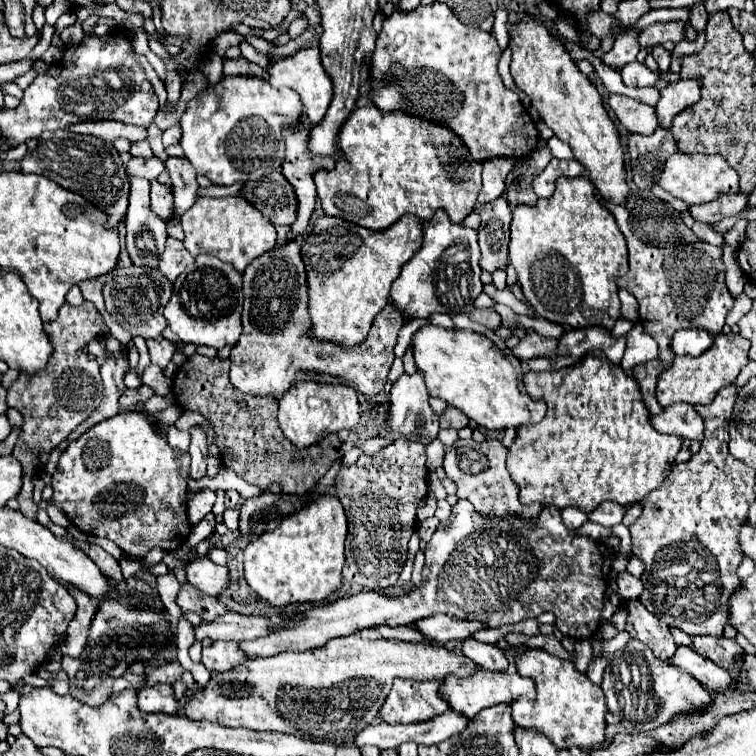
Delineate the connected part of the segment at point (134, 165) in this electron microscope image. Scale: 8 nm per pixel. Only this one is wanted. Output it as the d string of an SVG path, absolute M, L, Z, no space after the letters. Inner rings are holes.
M131 156L127 162L127 174L129 176L139 176L145 180L155 180L163 172L163 162L157 156L151 158L135 158Z

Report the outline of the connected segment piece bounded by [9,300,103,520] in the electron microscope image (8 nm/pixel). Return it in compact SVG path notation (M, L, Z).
M85 300L85 304L77 308L63 304L57 320L45 324L45 332L53 346L47 366L33 376L23 372L21 378L9 388L9 408L23 414L23 432L13 448L13 456L17 456L17 460L23 464L23 486L17 494L17 502L19 510L27 518L35 520L39 512L39 506L33 502L33 476L41 472L43 464L49 460L49 452L65 440L51 436L69 436L101 404L103 382L99 376L99 364L81 352L81 346L101 334L101 326L103 320L91 302Z

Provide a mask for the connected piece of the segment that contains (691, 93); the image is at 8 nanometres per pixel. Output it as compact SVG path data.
M701 78L671 82L665 90L661 90L661 100L657 102L657 118L663 128L671 126L671 120L685 108L693 106L701 98Z

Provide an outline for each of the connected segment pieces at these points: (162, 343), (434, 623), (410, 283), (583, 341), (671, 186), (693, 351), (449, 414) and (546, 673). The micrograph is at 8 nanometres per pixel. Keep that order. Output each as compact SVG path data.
M157 336L157 338L149 338L147 346L149 346L149 354L151 354L151 364L155 364L161 370L165 370L165 366L171 360L171 356L175 354L175 344L169 342L163 336Z
M433 614L433 616L421 618L419 622L413 622L413 626L419 634L423 634L427 640L433 640L437 644L445 644L451 640L463 640L471 636L473 632L485 628L479 622L451 618L447 614Z
M441 208L423 228L423 246L403 266L399 278L391 286L391 302L403 312L403 316L429 318L433 312L457 314L471 312L473 300L481 294L483 284L479 280L479 244L477 232L463 224L449 220L449 214Z
M589 326L589 330L565 330L557 342L559 348L551 358L551 370L571 366L591 350L603 350L611 362L619 364L627 346L625 336L613 338L613 334L601 326Z
M675 152L667 162L659 178L659 186L671 196L685 200L687 204L705 204L717 198L719 192L737 192L739 176L719 154L681 154Z
M691 328L691 330L679 330L673 334L673 350L677 356L689 354L689 356L699 356L703 354L709 346L713 346L715 334L703 328Z
M447 406L445 412L439 416L439 422L441 422L441 428L463 428L469 424L469 418L465 418L465 414L461 414L461 410L457 410L455 406Z
M529 650L515 656L515 666L521 676L529 676L537 686L537 698L519 698L511 704L513 720L521 728L533 728L547 736L559 750L573 746L593 750L605 742L605 694L593 684L573 662L547 654L545 650Z

